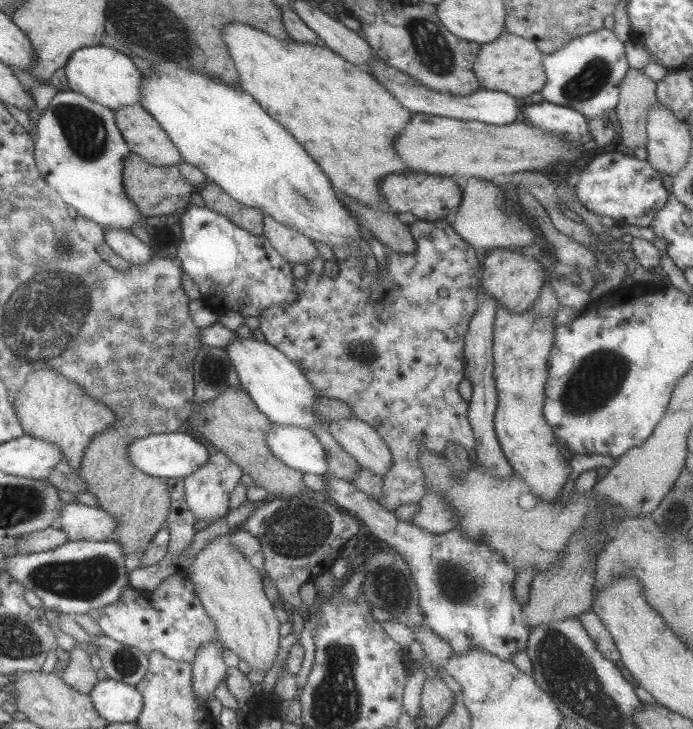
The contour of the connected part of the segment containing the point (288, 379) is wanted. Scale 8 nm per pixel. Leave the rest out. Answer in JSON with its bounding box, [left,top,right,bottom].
[224,335,328,430]

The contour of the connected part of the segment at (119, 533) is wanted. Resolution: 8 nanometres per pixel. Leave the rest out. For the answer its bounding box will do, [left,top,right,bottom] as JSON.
[78,428,169,555]

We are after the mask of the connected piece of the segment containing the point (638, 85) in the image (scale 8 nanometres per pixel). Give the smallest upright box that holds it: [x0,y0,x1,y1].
[616,67,656,157]

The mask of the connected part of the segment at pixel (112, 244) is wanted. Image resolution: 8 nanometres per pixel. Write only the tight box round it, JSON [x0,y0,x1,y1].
[103,227,152,265]

